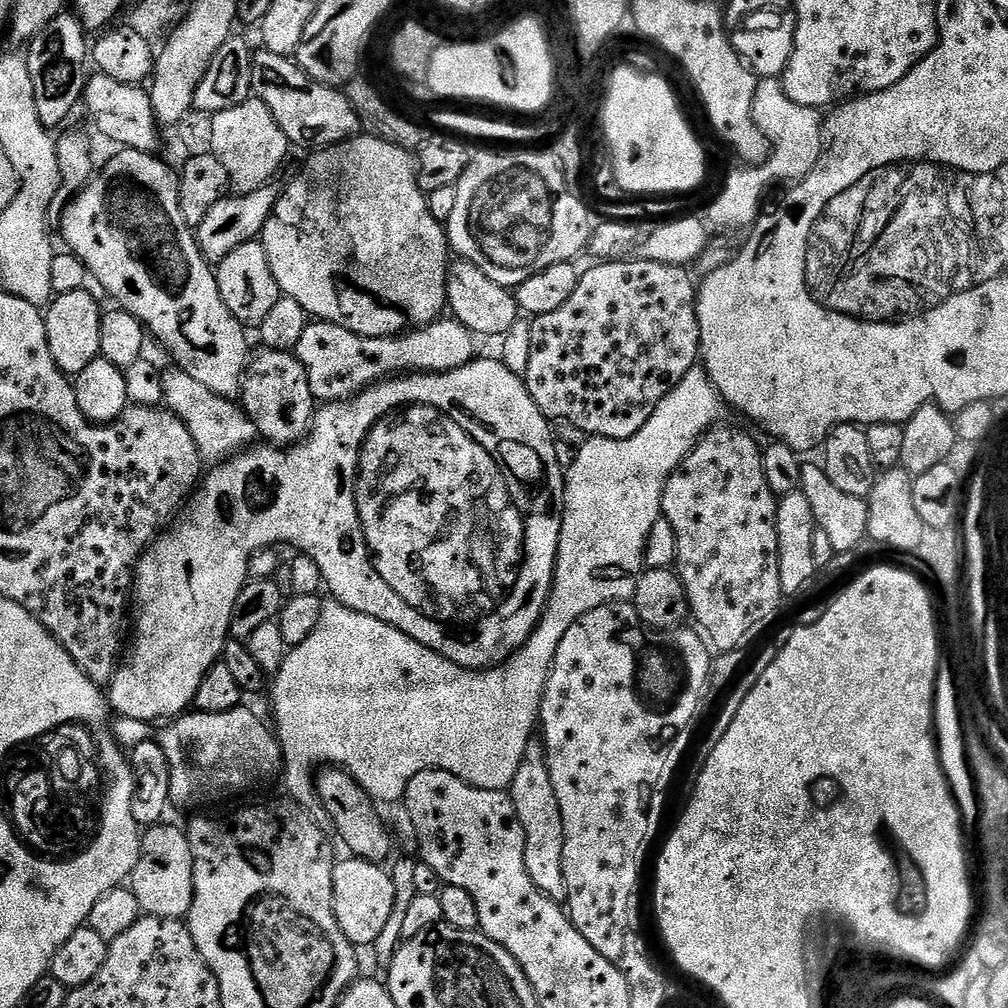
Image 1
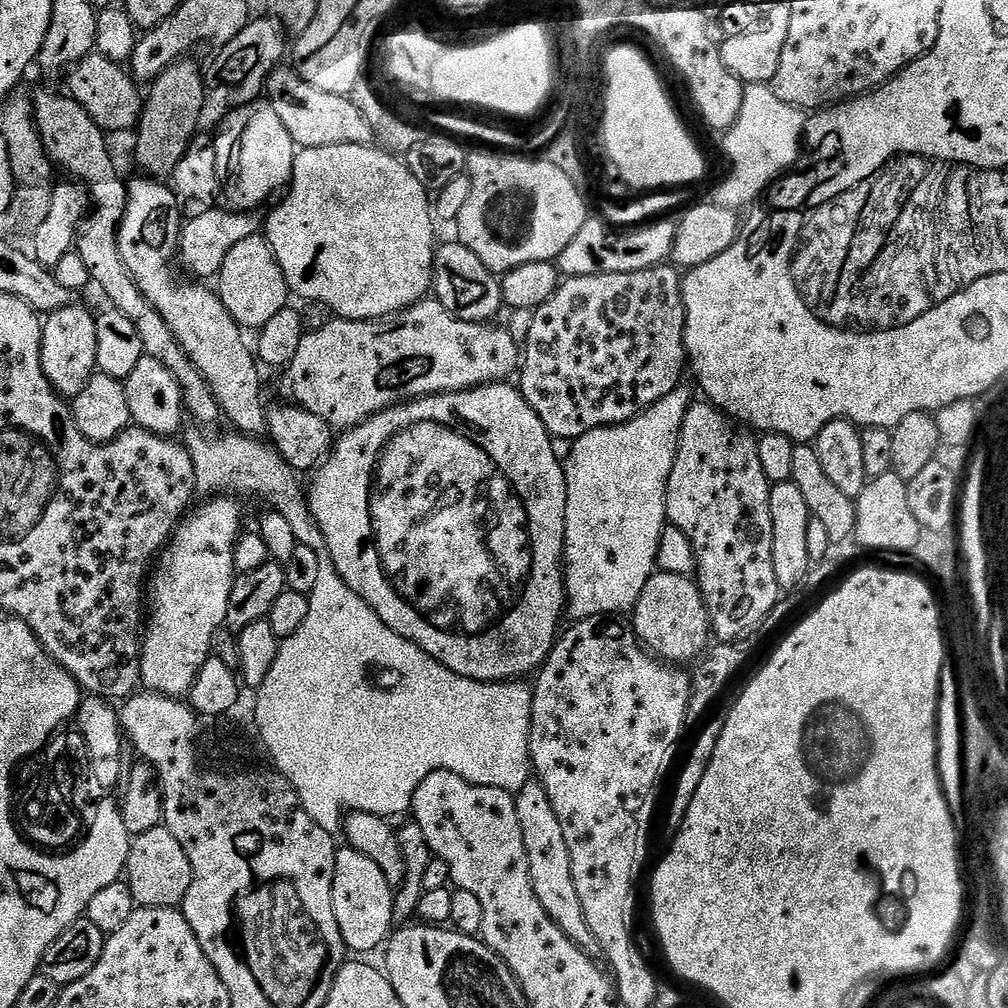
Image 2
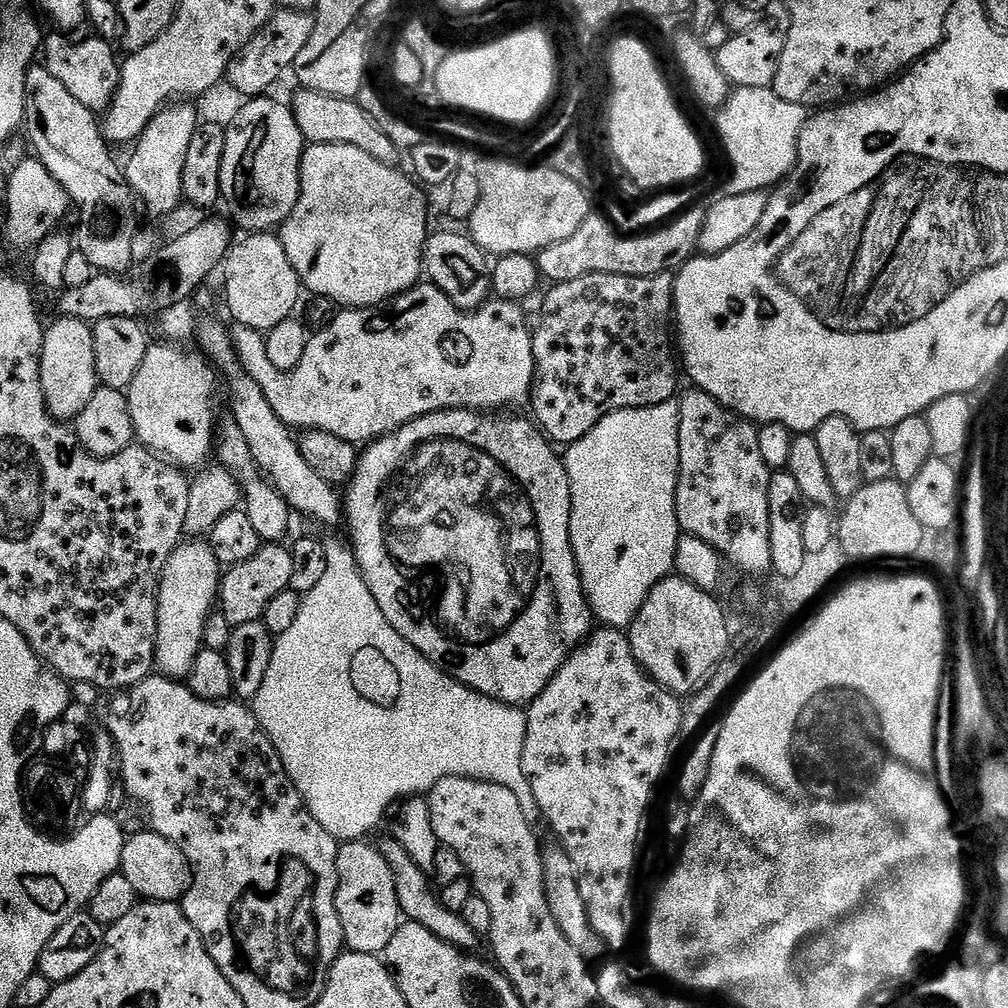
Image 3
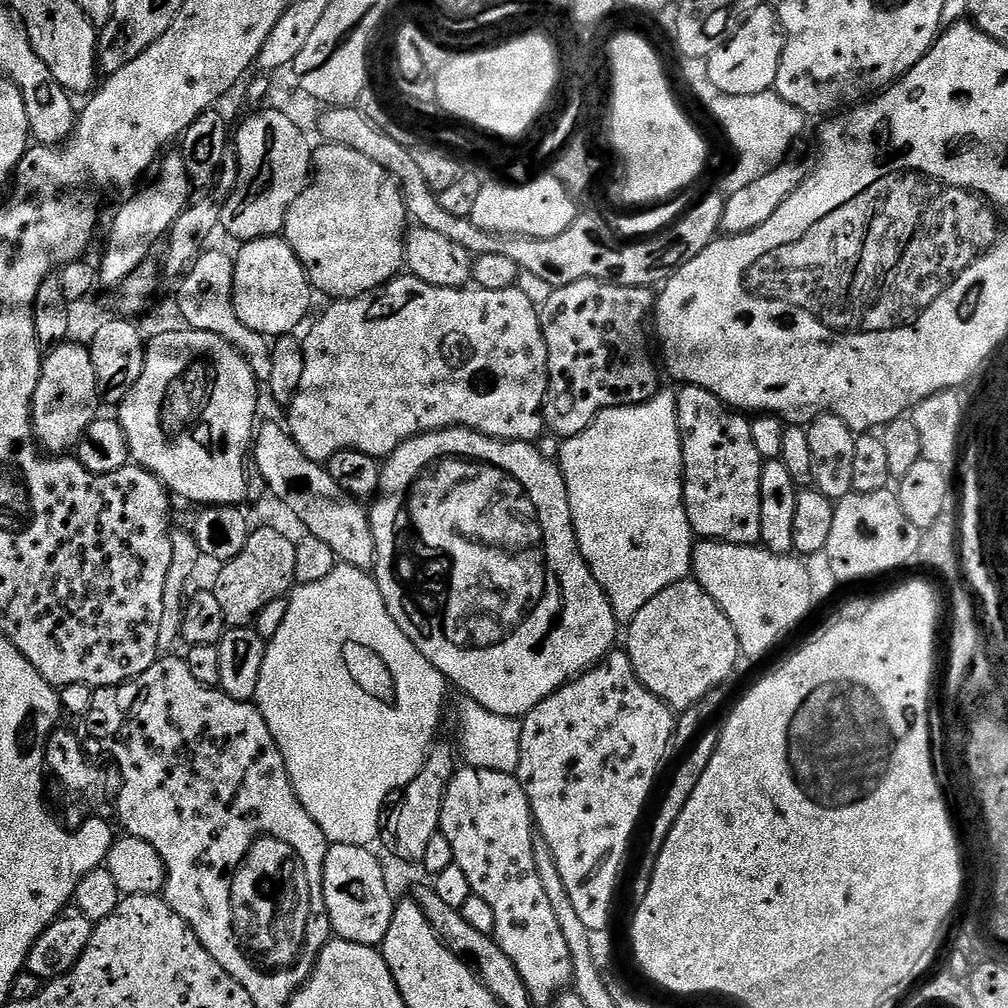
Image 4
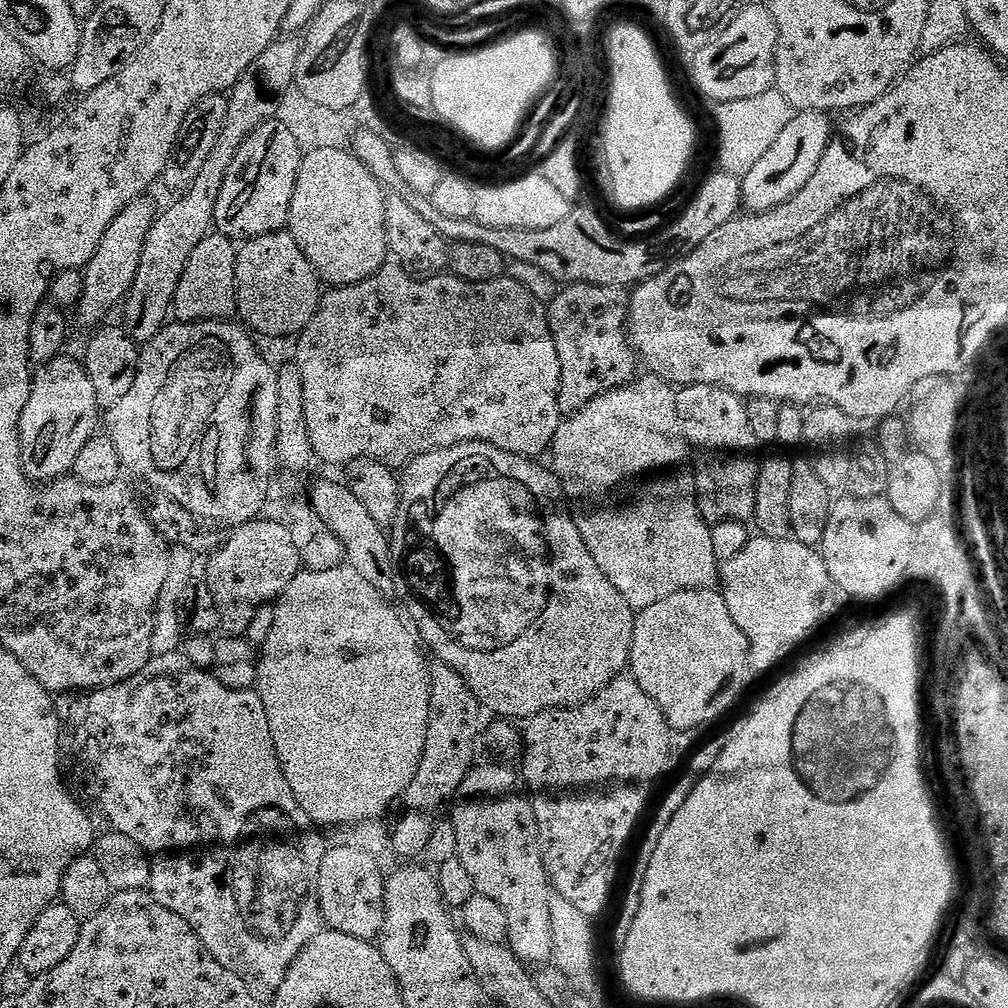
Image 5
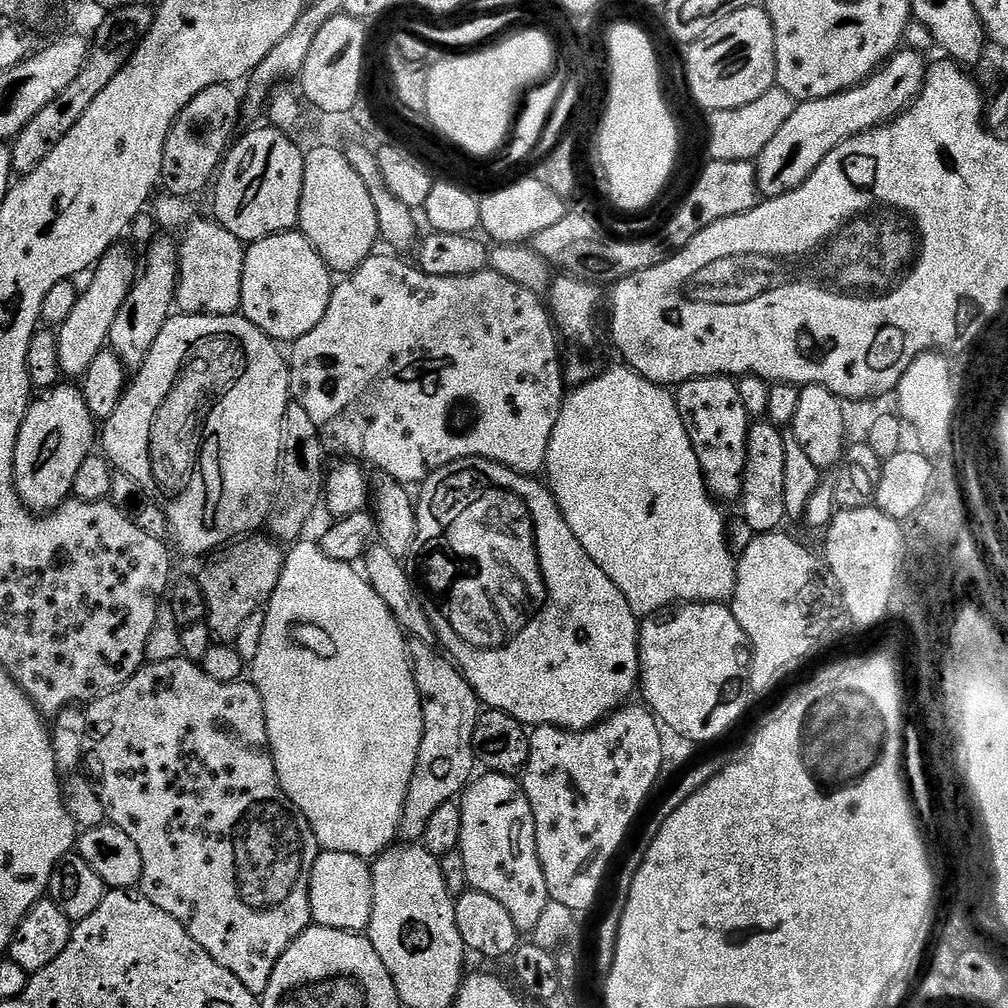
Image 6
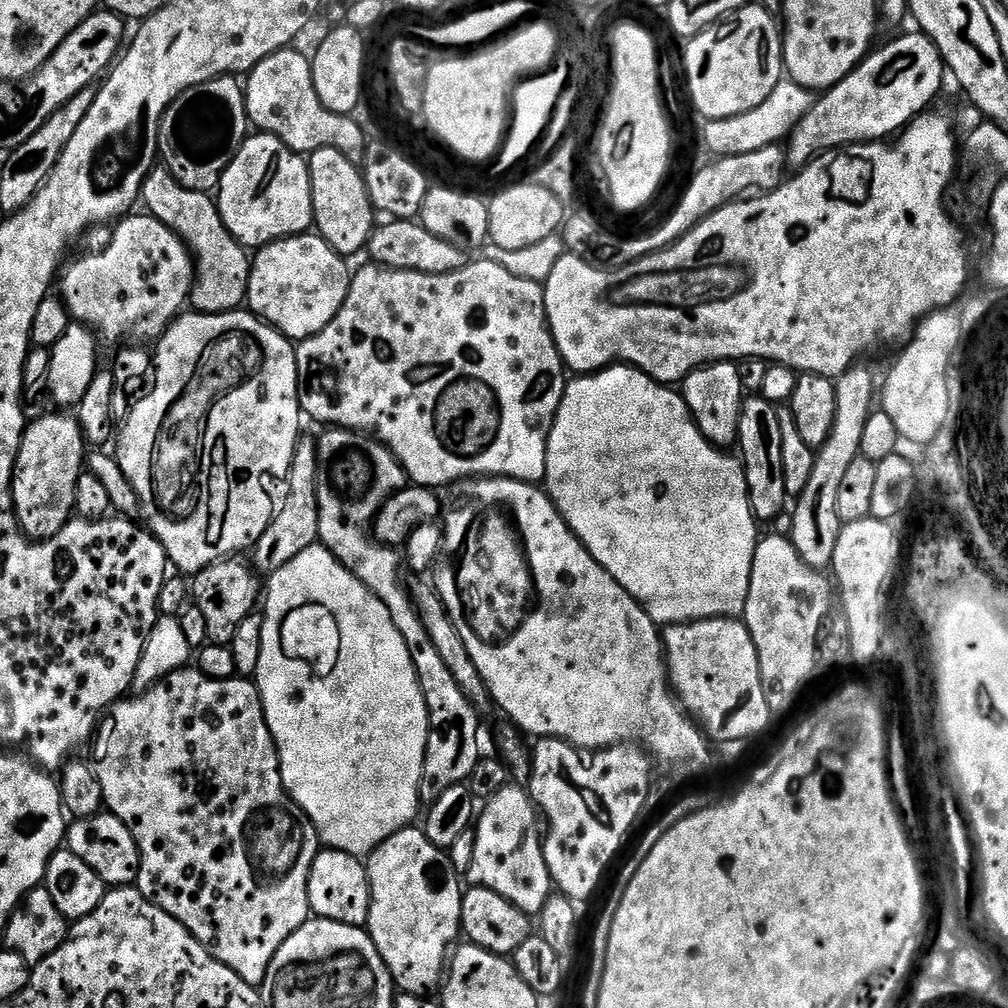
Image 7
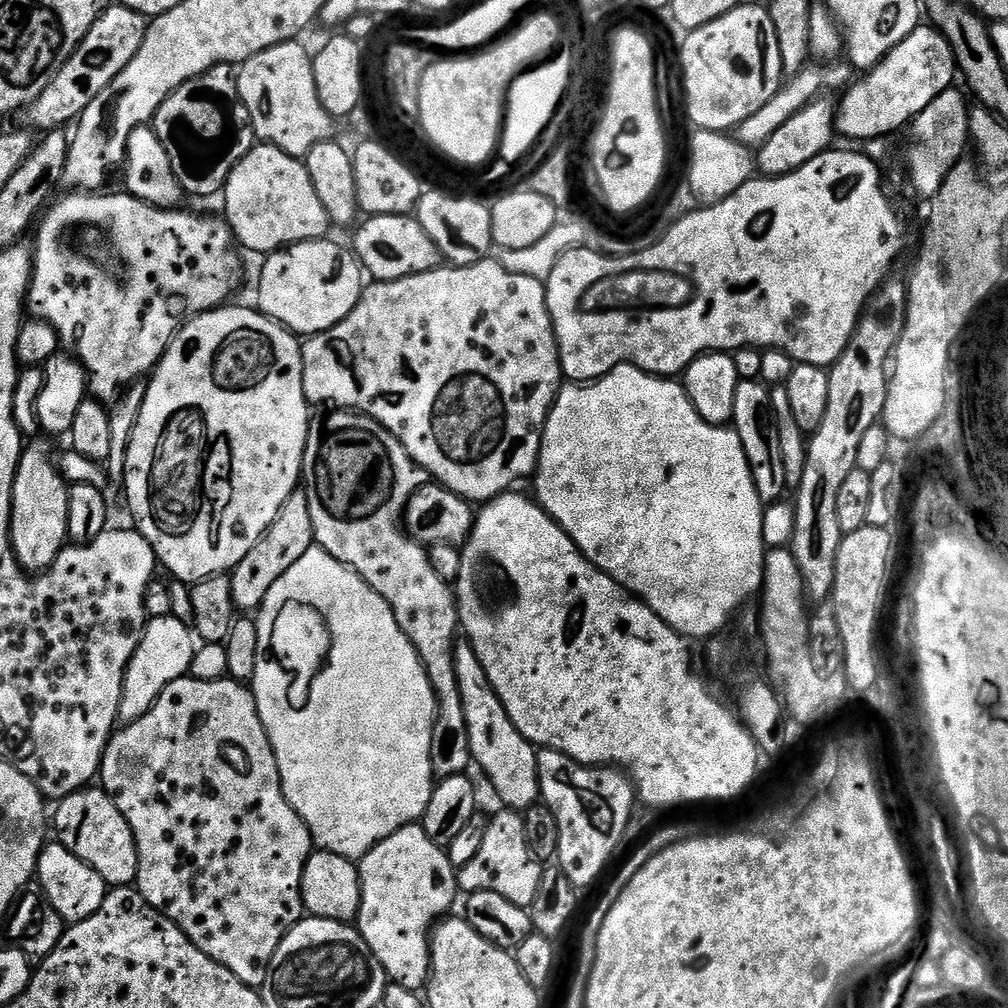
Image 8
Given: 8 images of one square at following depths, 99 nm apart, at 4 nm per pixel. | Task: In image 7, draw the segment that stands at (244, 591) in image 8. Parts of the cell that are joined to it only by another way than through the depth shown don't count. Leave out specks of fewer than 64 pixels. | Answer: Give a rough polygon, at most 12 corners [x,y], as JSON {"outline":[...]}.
{"outline":[[301,435],[255,567],[276,572],[320,539],[315,435]]}

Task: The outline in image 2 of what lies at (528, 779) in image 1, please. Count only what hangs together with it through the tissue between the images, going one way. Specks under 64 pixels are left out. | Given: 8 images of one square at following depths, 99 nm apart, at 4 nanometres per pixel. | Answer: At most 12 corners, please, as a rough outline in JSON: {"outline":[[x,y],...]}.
{"outline":[[539,779],[515,793],[530,882],[542,910],[583,952],[586,922],[570,850]]}

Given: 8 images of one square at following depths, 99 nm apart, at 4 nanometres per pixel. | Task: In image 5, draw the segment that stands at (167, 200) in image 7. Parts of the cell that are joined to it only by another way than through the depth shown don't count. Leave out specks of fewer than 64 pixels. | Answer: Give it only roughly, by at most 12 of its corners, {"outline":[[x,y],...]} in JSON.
{"outline":[[198,244],[175,291],[177,323],[237,313],[237,245]]}

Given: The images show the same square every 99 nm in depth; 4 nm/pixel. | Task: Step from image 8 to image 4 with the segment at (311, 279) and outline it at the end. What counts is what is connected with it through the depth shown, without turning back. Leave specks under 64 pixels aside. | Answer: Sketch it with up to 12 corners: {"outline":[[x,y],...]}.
{"outline":[[287,240],[239,245],[233,304],[267,338],[297,331],[314,289]]}

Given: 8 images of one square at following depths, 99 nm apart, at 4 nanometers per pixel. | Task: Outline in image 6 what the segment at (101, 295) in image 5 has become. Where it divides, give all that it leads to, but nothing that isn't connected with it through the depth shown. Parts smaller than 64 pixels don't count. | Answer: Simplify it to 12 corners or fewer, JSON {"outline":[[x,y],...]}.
{"outline":[[113,246],[56,332],[60,371],[84,377],[136,285]]}

